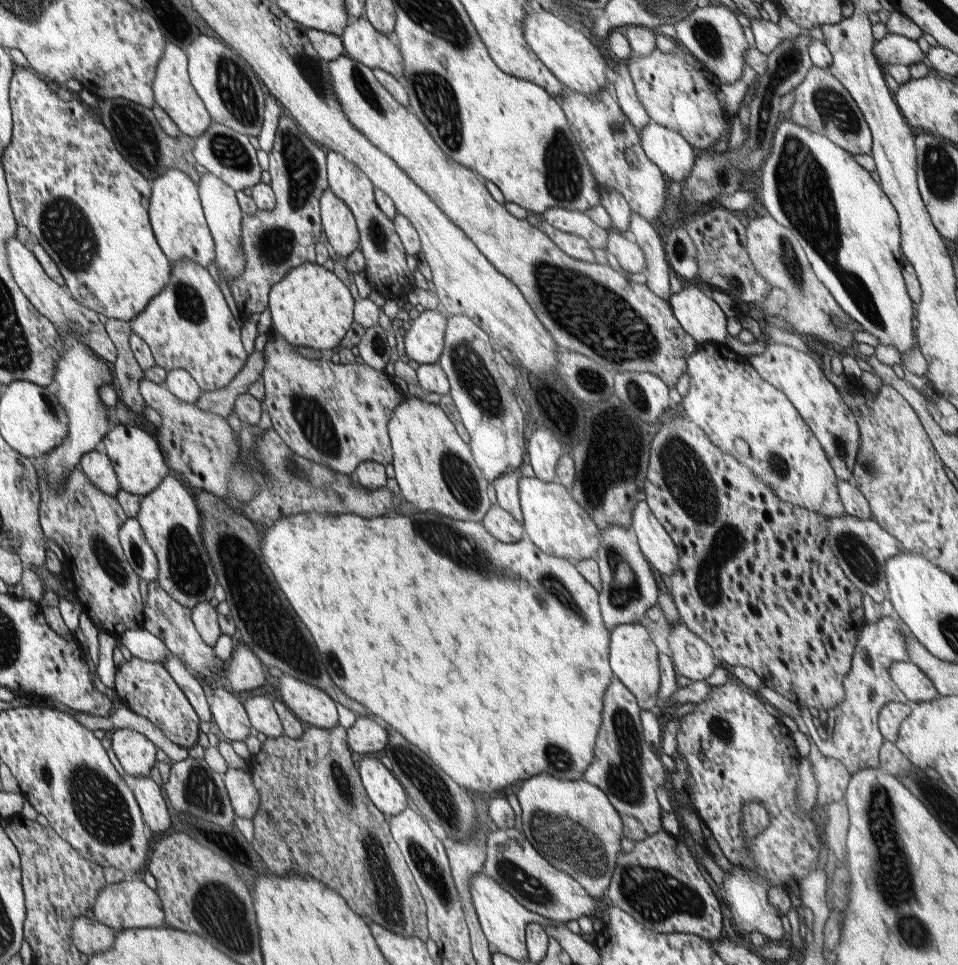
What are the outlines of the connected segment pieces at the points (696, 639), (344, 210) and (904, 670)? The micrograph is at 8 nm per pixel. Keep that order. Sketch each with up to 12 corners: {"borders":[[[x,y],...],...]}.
{"borders":[[[683,623],[668,644],[676,675],[704,681],[721,666]],[[327,189],[322,232],[342,260],[360,248],[356,220]],[[909,661],[888,672],[907,703],[939,696],[930,678]]]}

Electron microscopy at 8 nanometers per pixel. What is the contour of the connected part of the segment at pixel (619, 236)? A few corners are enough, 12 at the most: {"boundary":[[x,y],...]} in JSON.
{"boundary":[[609,232],[606,250],[628,273],[645,273],[644,254],[629,235]]}

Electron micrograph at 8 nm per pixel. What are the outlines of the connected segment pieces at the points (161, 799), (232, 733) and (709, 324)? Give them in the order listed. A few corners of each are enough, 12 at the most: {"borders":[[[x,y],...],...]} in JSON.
{"borders":[[[150,776],[130,779],[146,824],[166,834],[164,792]],[[212,689],[210,710],[228,742],[245,741],[250,720],[227,689]],[[683,284],[670,309],[697,344],[723,344],[722,308]]]}

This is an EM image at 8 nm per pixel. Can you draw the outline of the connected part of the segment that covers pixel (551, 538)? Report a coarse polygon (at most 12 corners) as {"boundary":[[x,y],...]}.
{"boundary":[[520,478],[526,537],[544,554],[595,559],[601,532],[556,480]]}

